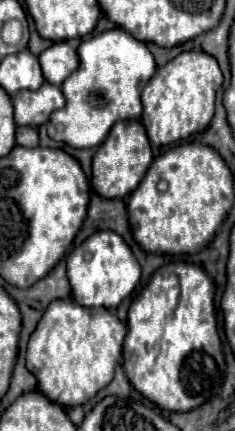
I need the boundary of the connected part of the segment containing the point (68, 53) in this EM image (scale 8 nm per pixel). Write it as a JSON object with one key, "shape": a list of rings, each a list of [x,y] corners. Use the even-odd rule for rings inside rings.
{"shape":[[[76,40],[56,42],[38,56],[48,84],[60,86],[70,76],[70,72],[74,72],[74,68],[78,68],[76,46],[78,46]]]}

